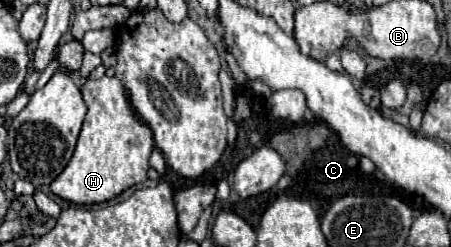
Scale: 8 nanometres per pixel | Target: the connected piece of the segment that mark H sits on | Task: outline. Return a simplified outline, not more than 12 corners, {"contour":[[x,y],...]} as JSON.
{"contour":[[120,79],[82,85],[74,155],[50,191],[78,205],[148,179],[152,131]]}

